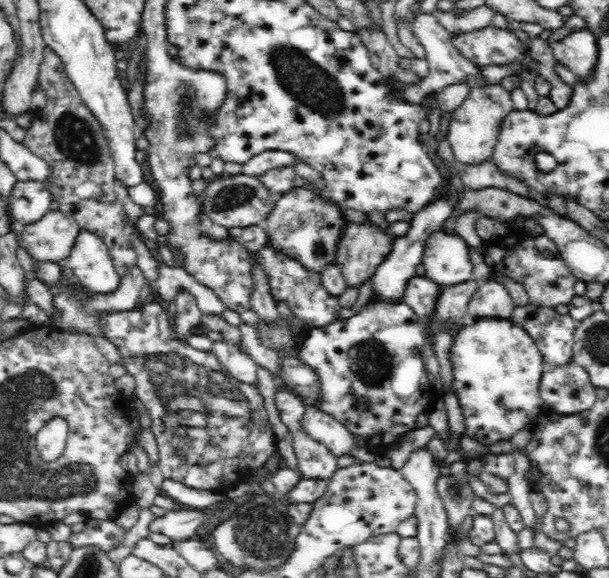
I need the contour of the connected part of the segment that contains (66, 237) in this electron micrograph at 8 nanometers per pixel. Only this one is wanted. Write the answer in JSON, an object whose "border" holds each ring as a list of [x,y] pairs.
{"border":[[[61,208],[49,209],[41,219],[22,223],[16,234],[16,251],[29,255],[34,263],[65,261],[80,226]]]}

